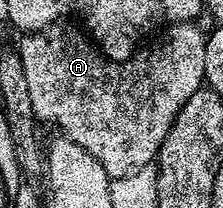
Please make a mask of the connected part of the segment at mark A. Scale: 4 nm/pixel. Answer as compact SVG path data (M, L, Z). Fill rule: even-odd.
M172 22L160 29L155 39L152 37L146 44L140 45L130 58L112 62L82 29L74 30L63 25L67 24L24 33L20 37L23 39L17 43L35 117L40 123L56 126L62 137L85 148L85 152L96 158L112 180L133 176L133 172L141 172L141 168L152 165L158 159L161 144L177 112L185 100L189 100L189 96L204 85L207 34L199 31L195 22Z

